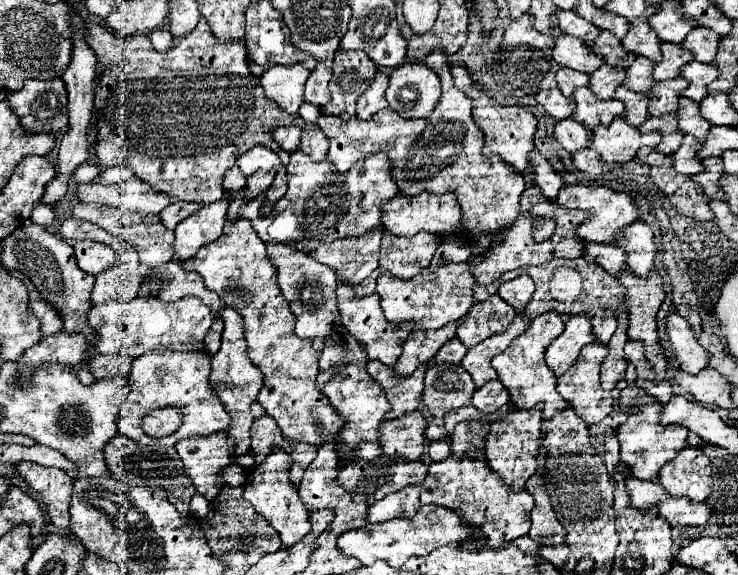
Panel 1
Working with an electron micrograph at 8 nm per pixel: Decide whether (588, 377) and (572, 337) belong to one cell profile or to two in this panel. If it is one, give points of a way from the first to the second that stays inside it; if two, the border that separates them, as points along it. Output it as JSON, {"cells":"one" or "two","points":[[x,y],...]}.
{"cells":"two","points":[[558,378],[574,365],[581,351],[589,343],[594,342]]}

